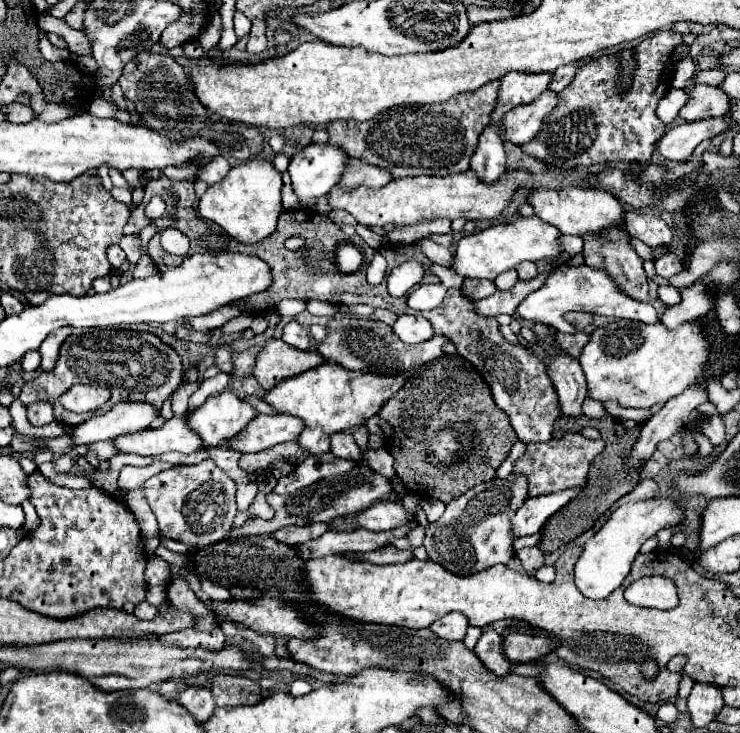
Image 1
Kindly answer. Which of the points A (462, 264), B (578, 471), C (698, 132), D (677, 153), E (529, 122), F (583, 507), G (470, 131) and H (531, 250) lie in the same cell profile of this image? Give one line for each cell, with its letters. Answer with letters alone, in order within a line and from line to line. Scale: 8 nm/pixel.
A H
B
C D
E
F
G

